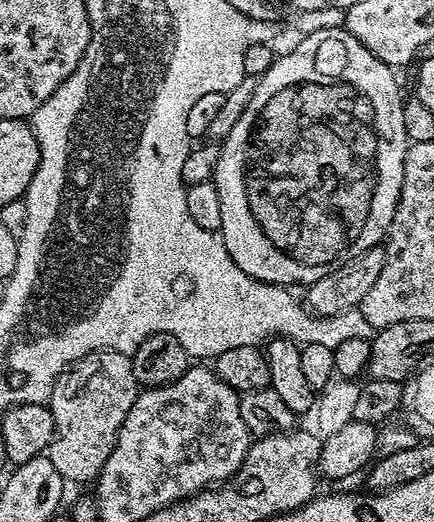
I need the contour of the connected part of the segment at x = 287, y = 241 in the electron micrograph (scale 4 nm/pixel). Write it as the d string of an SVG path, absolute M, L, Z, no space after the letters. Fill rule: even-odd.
M343 26L338 28L322 28L316 32L306 33L302 38L304 40L296 48L289 49L284 56L283 53L276 55L275 61L269 66L269 70L265 70L262 76L256 79L253 98L249 98L249 106L245 106L245 110L241 114L241 118L237 118L233 130L229 130L229 134L221 141L219 157L217 158L217 166L215 167L213 177L213 183L217 186L217 194L221 197L221 226L219 227L219 232L223 237L225 246L229 250L229 254L235 259L237 266L241 266L241 270L245 270L245 274L249 274L255 280L264 280L267 284L282 284L284 286L296 286L295 284L300 284L300 286L309 285L317 278L321 278L325 274L337 270L345 262L357 258L365 250L380 247L384 243L387 233L391 230L393 214L395 213L395 207L401 194L405 154L407 153L407 145L409 143L405 134L405 118L403 117L404 97L402 95L399 96L399 84L395 81L396 73L391 67L385 62L381 62L381 58L377 58L369 50L365 50L365 46L361 46L361 42L357 42L357 38L353 38L353 34L349 34L346 27Z

